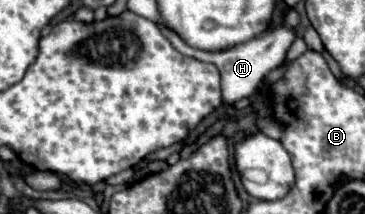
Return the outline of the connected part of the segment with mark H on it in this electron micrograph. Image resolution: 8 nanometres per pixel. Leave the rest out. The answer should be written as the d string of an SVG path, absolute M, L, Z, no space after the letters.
M158 24L158 26L160 26L160 32L170 40L170 44L172 44L178 52L182 52L182 54L186 54L186 56L196 54L198 60L216 64L216 68L220 70L220 78L222 78L222 80L220 80L220 86L222 86L222 104L224 104L224 106L232 106L232 104L236 104L238 100L248 98L250 94L254 94L254 92L258 90L258 86L262 84L262 80L264 80L276 66L282 64L282 60L286 58L288 48L292 46L292 42L294 42L294 38L296 38L296 30L294 30L294 28L288 28L288 26L280 24L280 26L276 26L276 28L270 28L270 30L264 32L262 36L258 36L258 38L246 42L246 44L234 46L234 48L230 48L230 50L204 52L204 50L194 50L194 48L190 48L190 46L184 44L172 30L166 30L162 24Z

